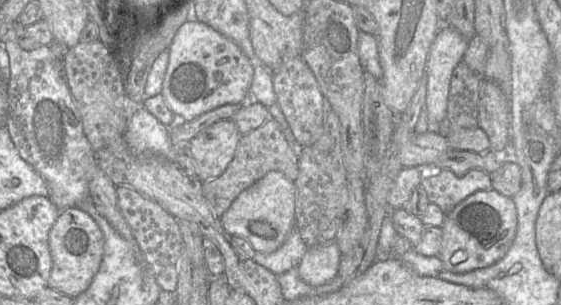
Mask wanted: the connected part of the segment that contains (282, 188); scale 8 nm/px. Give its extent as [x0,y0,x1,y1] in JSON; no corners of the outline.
[219,171,296,252]

